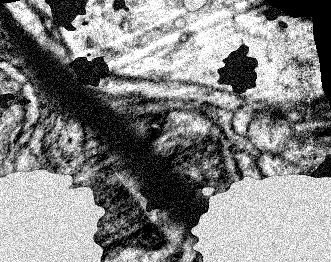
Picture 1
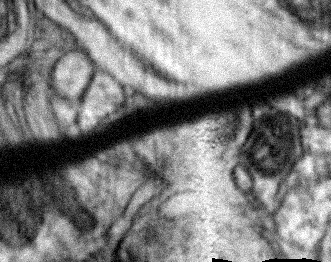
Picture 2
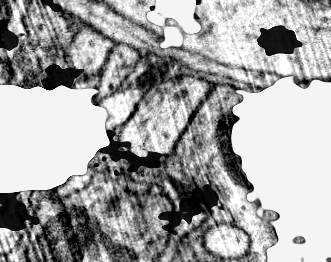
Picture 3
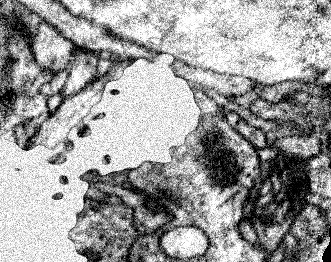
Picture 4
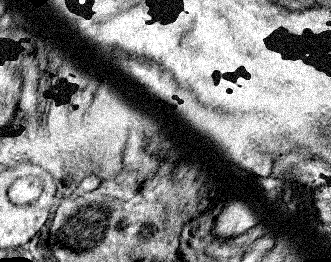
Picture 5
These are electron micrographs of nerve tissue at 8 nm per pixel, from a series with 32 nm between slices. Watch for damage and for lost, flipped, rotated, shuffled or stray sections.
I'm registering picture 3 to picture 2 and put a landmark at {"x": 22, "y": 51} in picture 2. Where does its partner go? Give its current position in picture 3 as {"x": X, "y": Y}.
{"x": 29, "y": 40}

